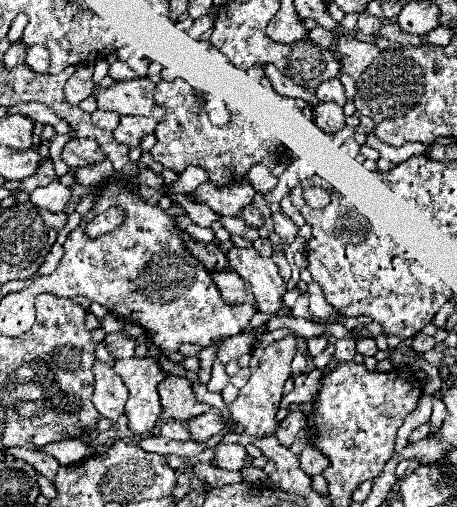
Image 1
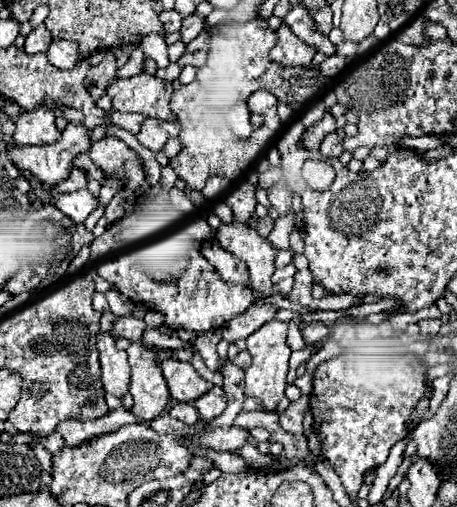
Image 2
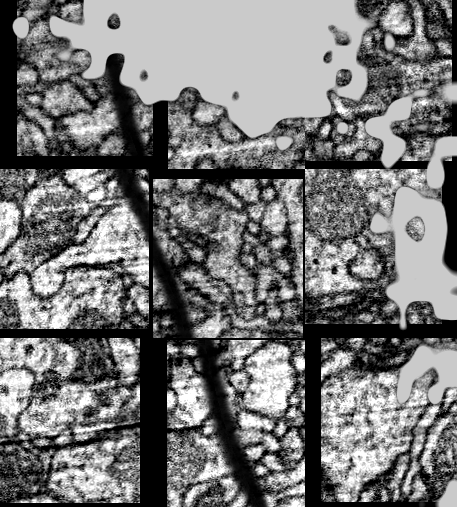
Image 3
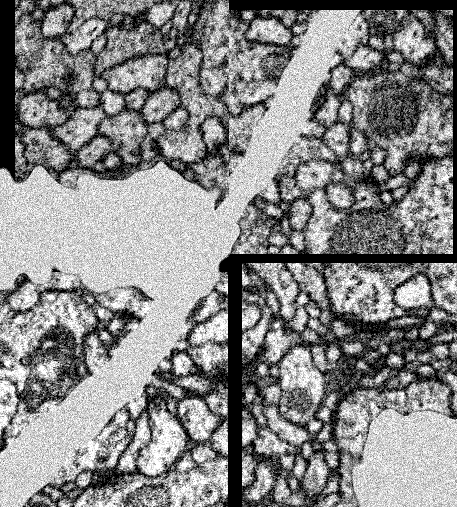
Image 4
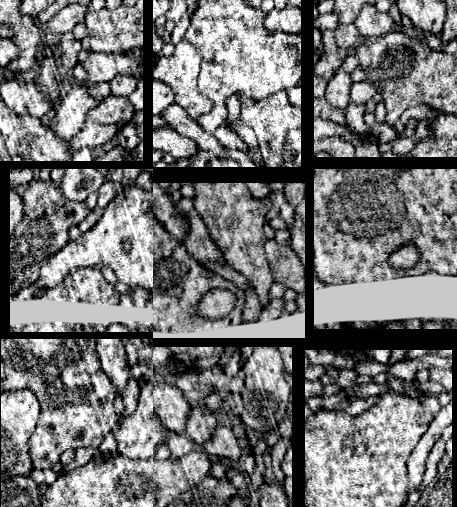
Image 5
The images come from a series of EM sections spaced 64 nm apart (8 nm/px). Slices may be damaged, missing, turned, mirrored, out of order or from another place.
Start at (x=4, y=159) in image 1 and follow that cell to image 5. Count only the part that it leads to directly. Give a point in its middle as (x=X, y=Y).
(x=70, y=118)

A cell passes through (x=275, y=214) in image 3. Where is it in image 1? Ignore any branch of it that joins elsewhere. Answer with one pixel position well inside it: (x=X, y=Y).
(x=285, y=228)

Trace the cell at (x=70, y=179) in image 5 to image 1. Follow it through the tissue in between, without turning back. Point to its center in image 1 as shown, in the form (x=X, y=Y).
(x=54, y=197)

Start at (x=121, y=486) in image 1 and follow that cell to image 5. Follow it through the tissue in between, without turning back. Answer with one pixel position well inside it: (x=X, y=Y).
(x=118, y=495)

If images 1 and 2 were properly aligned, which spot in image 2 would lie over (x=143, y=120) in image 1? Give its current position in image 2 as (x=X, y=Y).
(x=163, y=122)

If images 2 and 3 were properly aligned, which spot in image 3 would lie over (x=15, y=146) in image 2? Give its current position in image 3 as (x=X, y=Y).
(x=39, y=116)

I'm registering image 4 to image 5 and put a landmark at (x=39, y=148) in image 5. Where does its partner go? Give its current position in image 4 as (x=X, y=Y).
(x=55, y=159)

